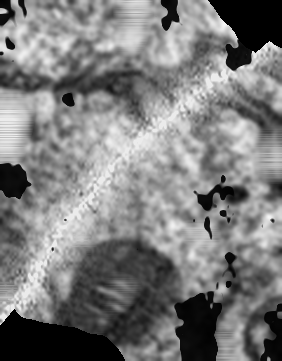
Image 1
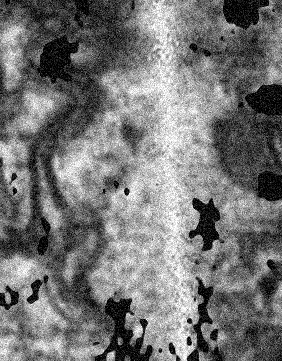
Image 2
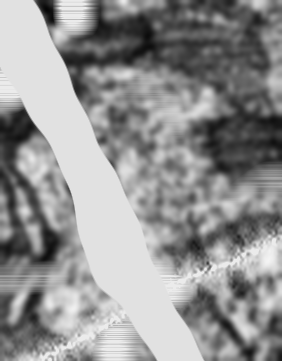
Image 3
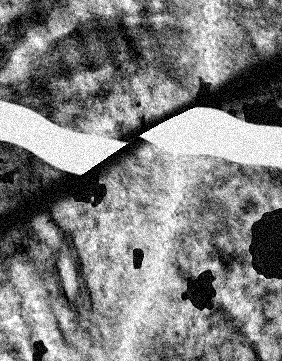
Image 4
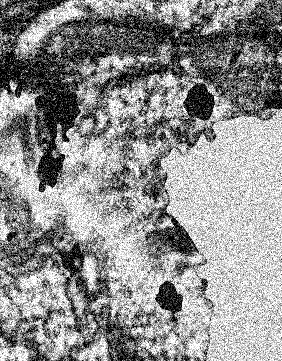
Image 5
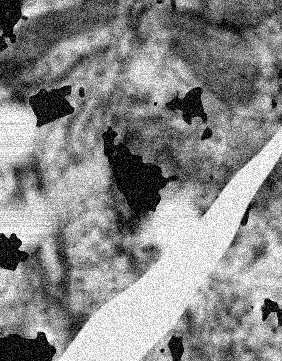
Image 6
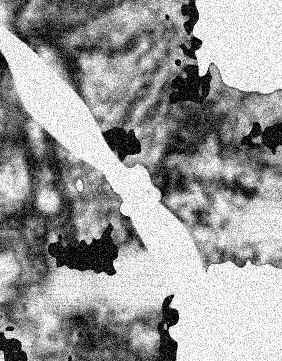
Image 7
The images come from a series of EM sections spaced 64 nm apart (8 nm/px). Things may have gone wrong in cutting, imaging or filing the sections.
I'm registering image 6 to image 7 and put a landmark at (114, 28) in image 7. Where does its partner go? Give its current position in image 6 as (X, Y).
(56, 60)

